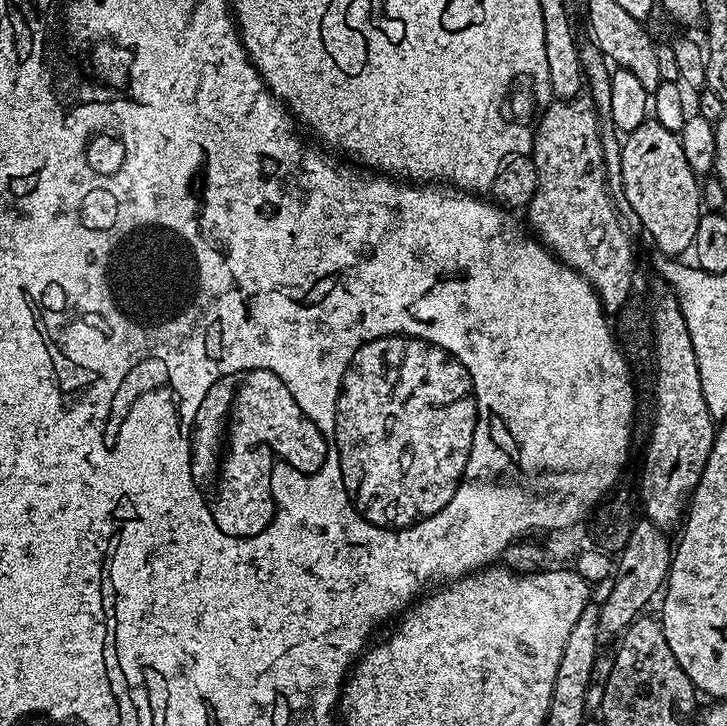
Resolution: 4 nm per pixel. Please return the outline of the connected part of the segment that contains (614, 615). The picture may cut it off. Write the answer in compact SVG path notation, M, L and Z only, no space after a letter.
M641 519L634 526L634 534L630 534L630 542L618 553L614 564L614 575L611 577L612 589L608 592L604 604L600 609L600 635L601 637L619 637L627 630L636 617L645 611L644 608L652 599L661 595L668 579L668 571L672 565L674 551L673 541L668 541L669 533L651 524L648 519Z

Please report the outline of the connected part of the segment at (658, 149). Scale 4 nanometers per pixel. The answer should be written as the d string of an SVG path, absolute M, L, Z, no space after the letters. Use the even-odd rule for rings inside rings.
M648 118L644 124L623 137L622 150L622 186L626 190L626 198L640 219L640 227L652 236L653 245L668 257L682 256L695 245L698 234L698 222L702 215L701 181L698 173L690 170L690 162L686 162L686 153L682 150L679 135L660 125L655 118Z

